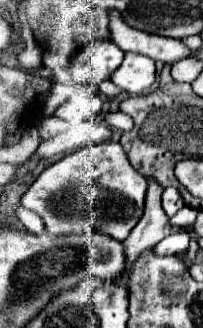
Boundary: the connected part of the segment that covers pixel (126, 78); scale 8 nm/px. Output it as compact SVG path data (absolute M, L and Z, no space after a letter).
M125 52L123 64L115 70L111 80L129 94L143 94L155 82L155 62L137 52Z

